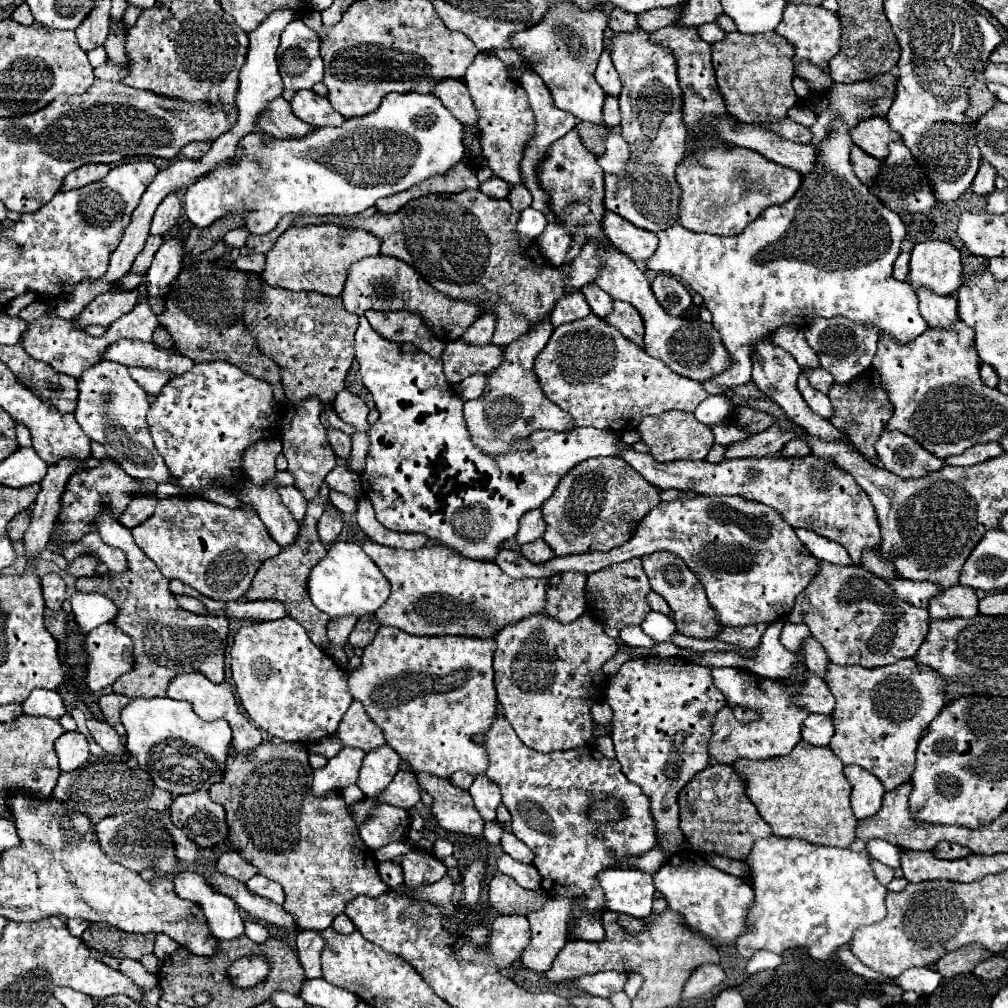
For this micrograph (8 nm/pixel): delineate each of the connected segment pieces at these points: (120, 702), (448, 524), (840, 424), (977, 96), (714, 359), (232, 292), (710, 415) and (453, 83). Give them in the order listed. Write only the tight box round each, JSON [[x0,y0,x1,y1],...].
[[98,694,130,736],[356,316,628,562],[830,368,894,462],[966,78,996,122],[594,246,730,380],[158,262,288,408],[694,396,732,426],[434,78,476,126]]

